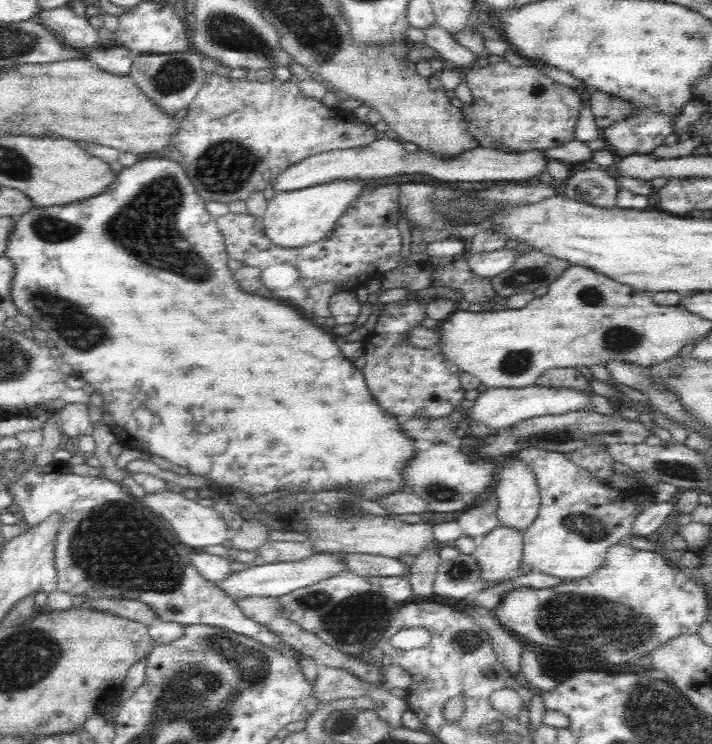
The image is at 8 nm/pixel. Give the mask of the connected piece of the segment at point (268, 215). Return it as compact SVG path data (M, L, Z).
M356 179L335 180L302 190L276 193L267 201L267 209L262 217L264 235L278 248L302 248L324 239L365 187L364 182Z

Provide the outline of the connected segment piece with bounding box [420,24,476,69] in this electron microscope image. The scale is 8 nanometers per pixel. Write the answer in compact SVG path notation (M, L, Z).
M436 24L422 29L424 40L421 46L434 48L438 54L438 58L452 62L456 68L464 68L468 64L475 62L476 56L470 53L468 48L464 48L458 41L444 29Z

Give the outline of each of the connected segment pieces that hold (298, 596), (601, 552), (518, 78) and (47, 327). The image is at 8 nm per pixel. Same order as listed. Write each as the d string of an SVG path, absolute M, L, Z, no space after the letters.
M348 570L282 595L278 601L290 620L349 656L373 649L400 608L392 599L381 594L378 585Z
M534 447L522 450L518 457L530 466L538 480L541 504L534 522L526 528L523 534L523 561L532 571L545 573L567 581L592 575L605 560L606 550L613 544L620 544L632 535L632 526L636 516L641 512L631 503L632 492L622 491L622 488L612 488L605 482L599 482L590 476L586 470L581 470L573 464L564 453L544 451Z
M504 60L496 65L472 66L465 73L465 84L470 90L473 101L469 107L462 106L461 113L467 122L467 130L479 142L479 146L490 147L492 142L499 142L513 150L546 150L556 144L574 140L574 126L578 120L578 108L586 93L581 89L567 88L554 83L542 75L533 65L512 66Z
M169 158L134 162L130 168L124 168L124 172L118 172L112 184L96 196L62 206L33 206L14 220L3 255L14 263L8 289L16 312L28 316L32 324L46 332L48 340L52 340L60 351L59 361L65 370L90 385L100 411L112 419L110 428L118 439L123 436L130 438L152 457L158 456L173 465L187 468L191 474L208 476L216 486L251 495L265 495L277 489L306 493L354 487L362 491L357 497L376 501L383 495L405 491L405 481L400 474L415 454L413 441L402 431L396 417L378 407L366 387L362 371L340 354L328 334L304 320L296 310L240 290L233 270L228 267L229 256L224 235L218 229L218 219L208 212L205 201L196 192L182 164Z

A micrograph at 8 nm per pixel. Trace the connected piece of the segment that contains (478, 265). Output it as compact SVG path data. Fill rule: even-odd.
M506 247L489 253L470 253L466 257L466 263L470 273L474 273L476 277L491 279L508 270L521 253L520 248L509 250Z

